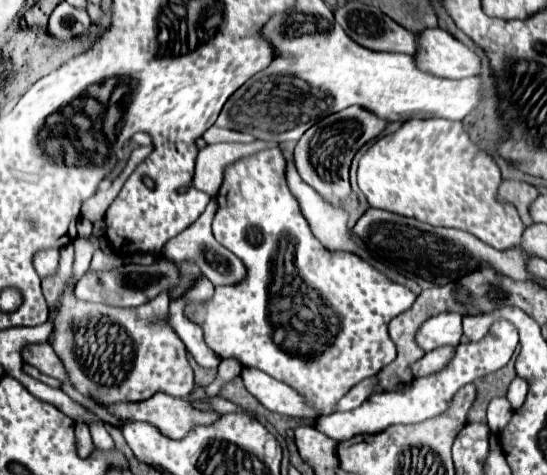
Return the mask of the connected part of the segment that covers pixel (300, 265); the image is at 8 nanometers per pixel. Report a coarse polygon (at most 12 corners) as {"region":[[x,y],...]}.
{"region":[[280,148],[224,168],[248,268],[186,316],[318,416],[396,358],[416,294],[328,252]]}

